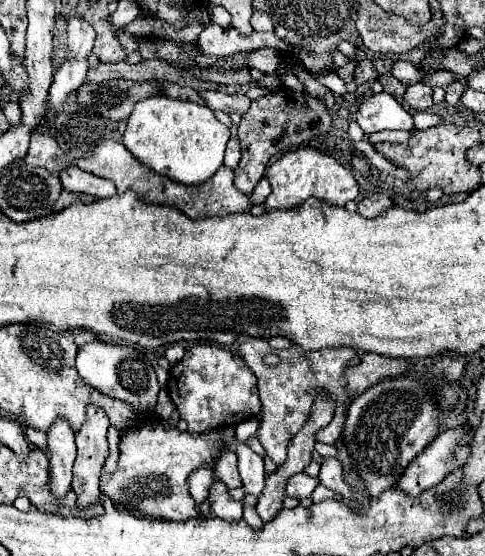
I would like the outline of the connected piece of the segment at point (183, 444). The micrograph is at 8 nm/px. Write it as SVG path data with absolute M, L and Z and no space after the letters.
M167 424L141 426L127 432L127 436L121 436L119 466L111 476L103 472L101 492L125 508L137 508L155 518L161 516L177 522L201 518L203 514L199 504L195 504L193 496L189 494L187 478L201 466L213 468L223 450L225 446L221 444L221 430L209 430L201 436L193 436L191 432L179 432Z

